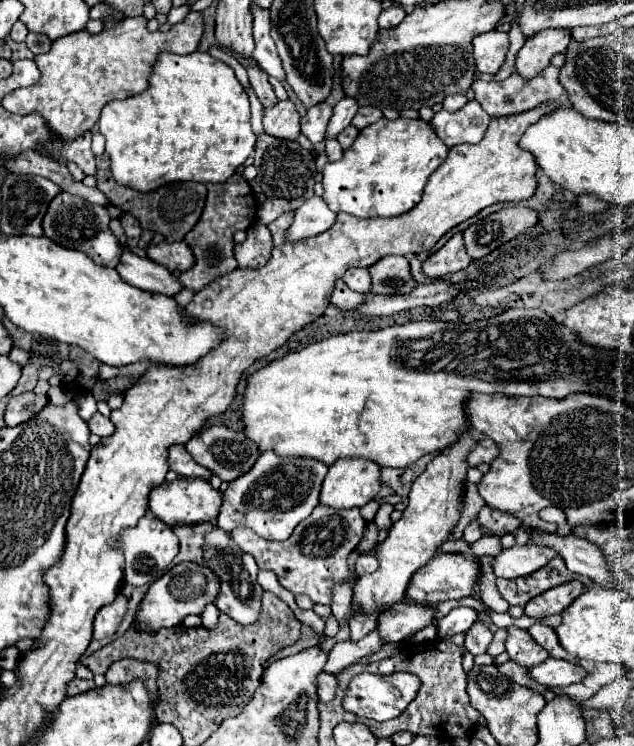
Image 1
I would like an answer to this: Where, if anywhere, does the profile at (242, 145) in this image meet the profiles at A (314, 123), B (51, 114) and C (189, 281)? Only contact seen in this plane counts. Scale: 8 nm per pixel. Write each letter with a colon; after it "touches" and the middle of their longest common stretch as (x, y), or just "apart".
A: apart
B: touches (148, 79)
C: touches (220, 182)

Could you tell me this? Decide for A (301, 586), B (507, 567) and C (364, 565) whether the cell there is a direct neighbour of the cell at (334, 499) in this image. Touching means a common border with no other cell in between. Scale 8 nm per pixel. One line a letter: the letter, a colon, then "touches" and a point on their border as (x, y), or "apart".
A: touches (338, 508)
B: apart
C: apart

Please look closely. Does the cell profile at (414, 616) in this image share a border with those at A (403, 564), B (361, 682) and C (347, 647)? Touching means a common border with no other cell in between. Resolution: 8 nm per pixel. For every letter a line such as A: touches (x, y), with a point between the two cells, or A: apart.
A: touches (391, 604)
B: apart
C: touches (380, 635)

